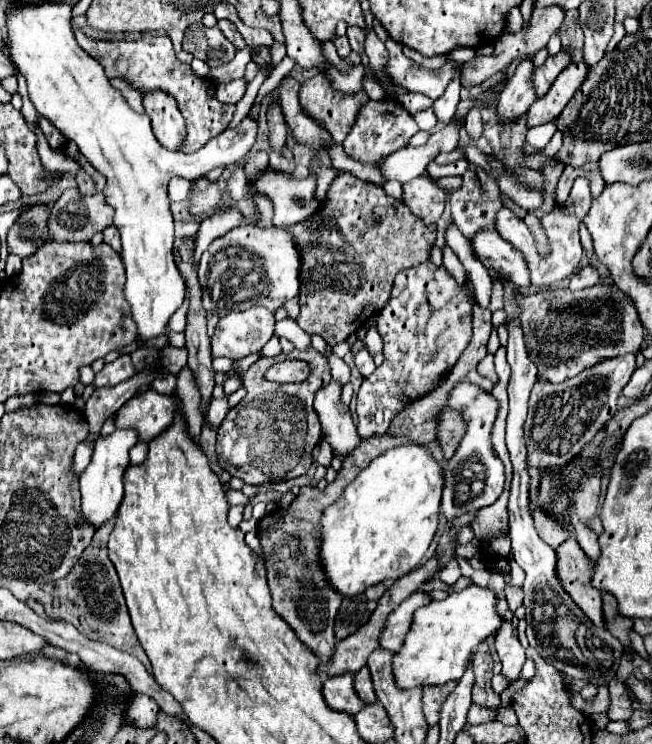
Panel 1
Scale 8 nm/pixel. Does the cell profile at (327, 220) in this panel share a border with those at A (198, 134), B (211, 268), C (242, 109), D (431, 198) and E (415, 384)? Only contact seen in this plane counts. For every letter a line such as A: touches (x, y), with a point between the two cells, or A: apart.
A: apart
B: touches (302, 259)
C: apart
D: touches (415, 214)
E: touches (394, 281)

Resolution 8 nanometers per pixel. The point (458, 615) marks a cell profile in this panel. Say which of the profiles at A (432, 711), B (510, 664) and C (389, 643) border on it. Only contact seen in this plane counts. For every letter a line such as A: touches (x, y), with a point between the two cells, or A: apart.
A: touches (433, 685)
B: touches (500, 625)
C: touches (411, 624)

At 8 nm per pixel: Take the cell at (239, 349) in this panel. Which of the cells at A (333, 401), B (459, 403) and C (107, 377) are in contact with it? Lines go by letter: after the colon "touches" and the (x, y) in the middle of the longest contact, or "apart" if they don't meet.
A: apart
B: apart
C: apart

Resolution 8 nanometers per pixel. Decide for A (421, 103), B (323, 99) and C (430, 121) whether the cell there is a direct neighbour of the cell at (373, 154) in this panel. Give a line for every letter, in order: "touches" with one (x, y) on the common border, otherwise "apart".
A: touches (404, 107)
B: touches (354, 119)
C: touches (416, 122)

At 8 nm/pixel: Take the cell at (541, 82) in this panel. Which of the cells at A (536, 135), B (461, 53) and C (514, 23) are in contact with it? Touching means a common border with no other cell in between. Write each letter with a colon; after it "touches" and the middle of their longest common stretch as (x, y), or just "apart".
A: apart
B: apart
C: apart

